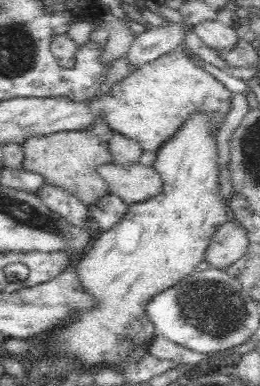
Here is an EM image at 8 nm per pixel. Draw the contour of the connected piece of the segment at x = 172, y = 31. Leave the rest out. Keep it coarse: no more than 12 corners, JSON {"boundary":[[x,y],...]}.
{"boundary":[[168,21],[137,35],[126,53],[137,66],[180,49],[185,34]]}

